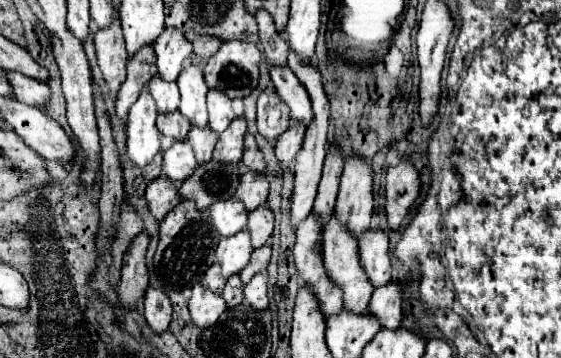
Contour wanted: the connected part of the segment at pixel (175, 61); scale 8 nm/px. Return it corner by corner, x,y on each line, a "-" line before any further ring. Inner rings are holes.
166,28
154,42
154,52
160,78
166,82
176,82
186,58
192,54
192,44
180,30

